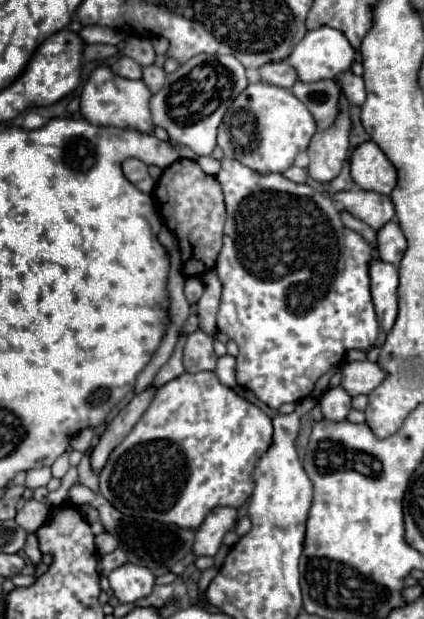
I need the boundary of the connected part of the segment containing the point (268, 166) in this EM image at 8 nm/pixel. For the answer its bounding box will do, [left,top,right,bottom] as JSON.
[217,81,317,175]

